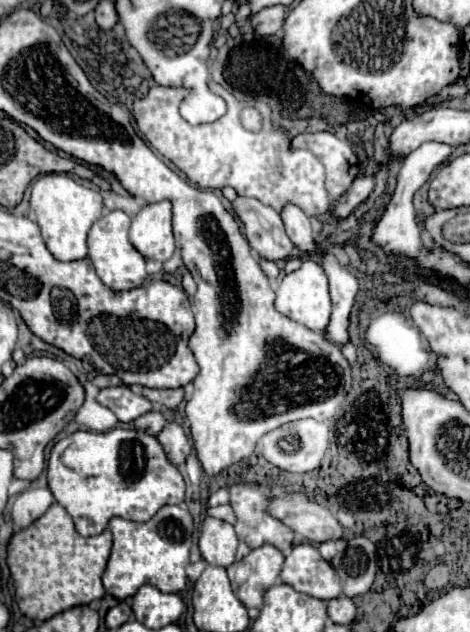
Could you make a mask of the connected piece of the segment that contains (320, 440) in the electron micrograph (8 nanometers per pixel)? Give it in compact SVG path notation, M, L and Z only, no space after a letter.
M300 419L286 423L260 439L260 451L272 465L292 471L292 473L306 473L320 467L324 453L328 451L328 427L314 419Z

